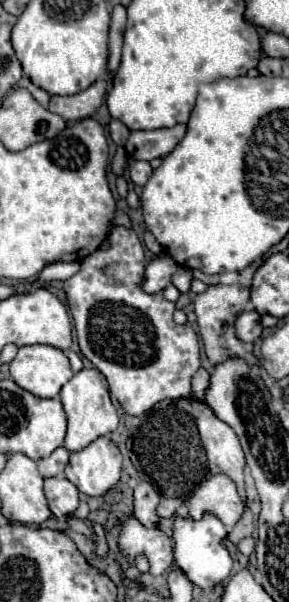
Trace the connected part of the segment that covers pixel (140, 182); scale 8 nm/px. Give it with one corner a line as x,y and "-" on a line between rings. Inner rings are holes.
131,162
131,166
129,166
129,176
131,176
131,180
133,180
133,184
137,184
137,186
145,186
145,182
149,180
149,174
151,174
153,170
151,170
151,166
149,166
149,162

